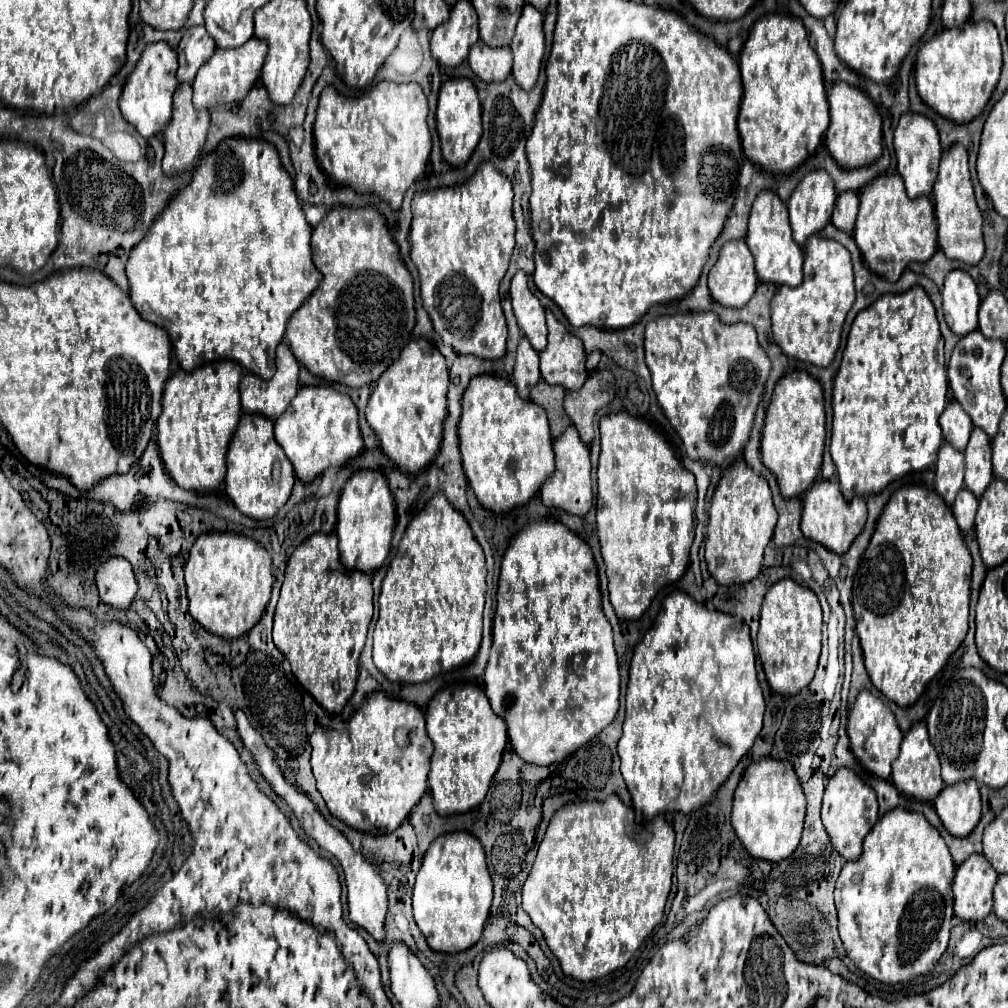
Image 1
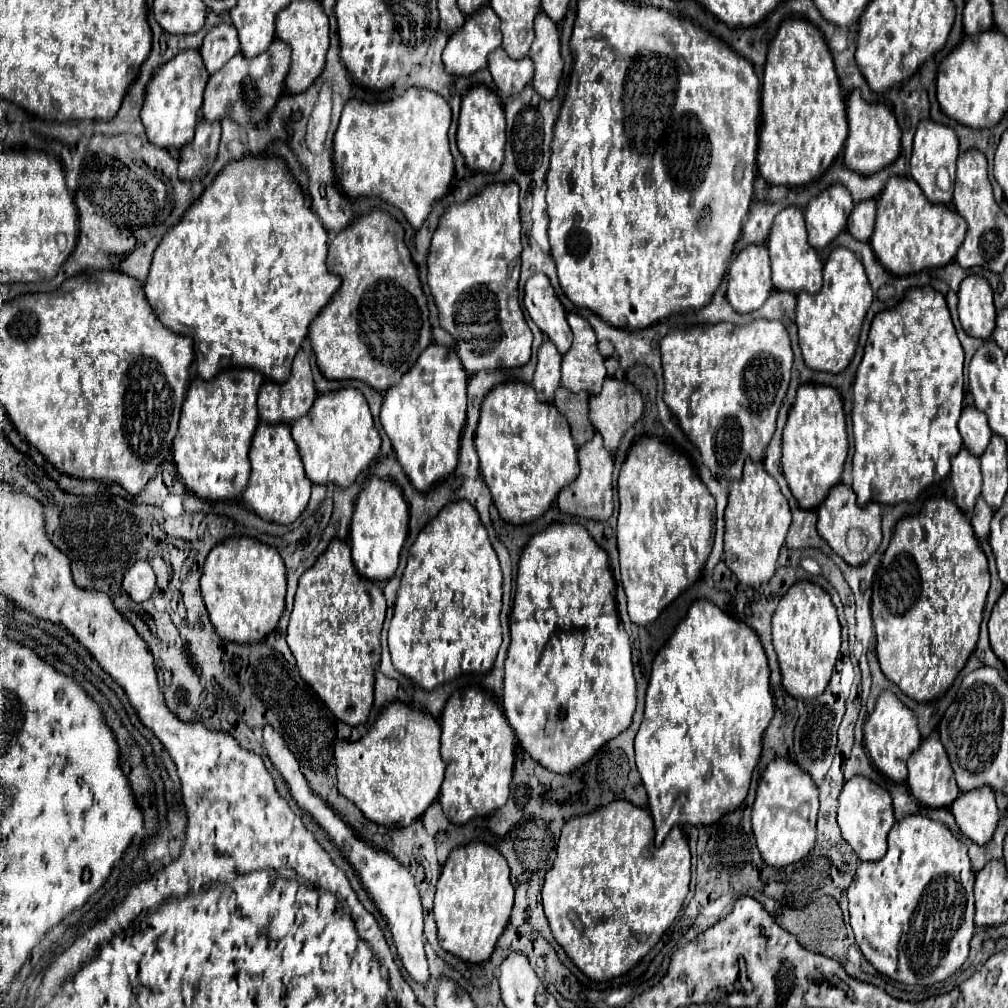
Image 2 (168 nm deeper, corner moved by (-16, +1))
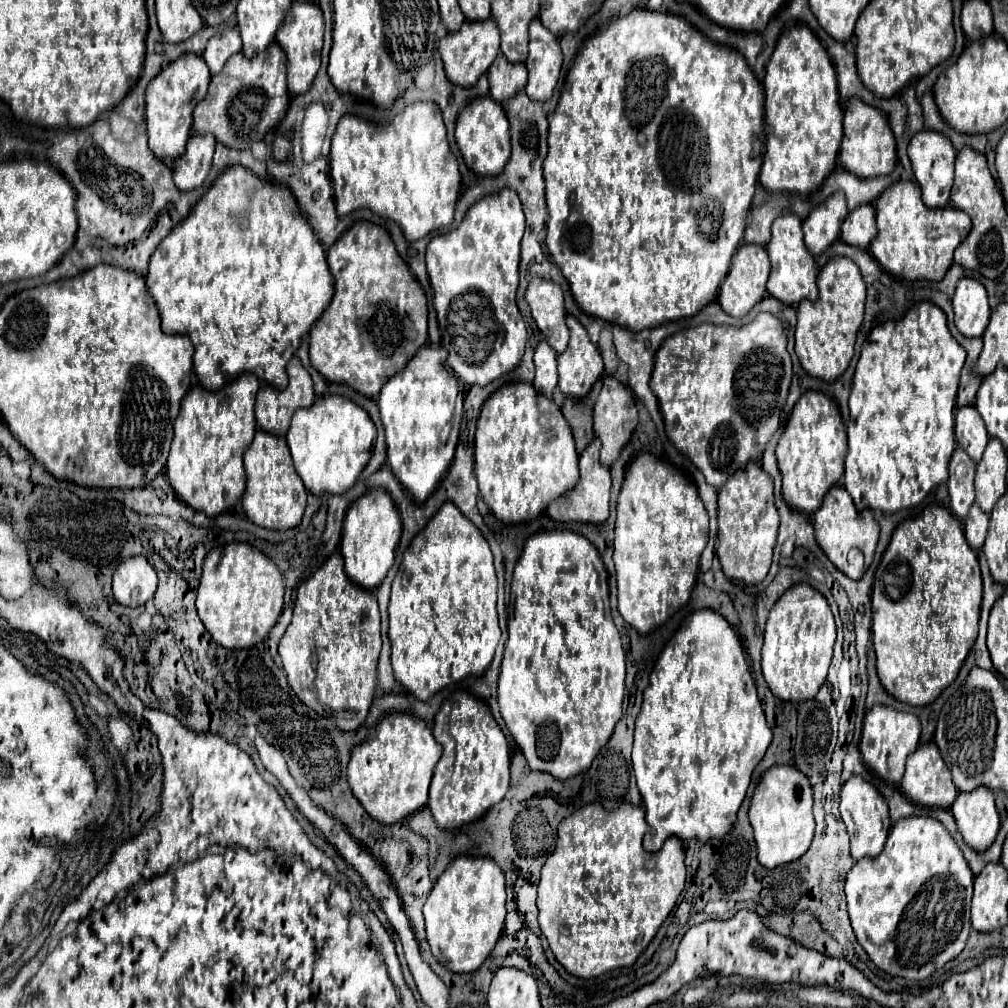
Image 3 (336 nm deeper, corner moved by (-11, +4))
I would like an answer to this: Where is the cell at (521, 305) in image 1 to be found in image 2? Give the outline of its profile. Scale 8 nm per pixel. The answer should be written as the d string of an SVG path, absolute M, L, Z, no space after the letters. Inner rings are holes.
M536 273L528 279L524 287L524 307L540 331L554 341L556 349L566 353L572 345L572 331L566 323L564 305L544 273Z

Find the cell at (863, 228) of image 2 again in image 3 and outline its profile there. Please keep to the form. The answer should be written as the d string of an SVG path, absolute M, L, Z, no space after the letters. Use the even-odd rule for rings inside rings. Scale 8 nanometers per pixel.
M863 204L863 208L855 208L849 212L847 220L841 226L841 240L857 246L867 248L875 236L875 208L871 204Z

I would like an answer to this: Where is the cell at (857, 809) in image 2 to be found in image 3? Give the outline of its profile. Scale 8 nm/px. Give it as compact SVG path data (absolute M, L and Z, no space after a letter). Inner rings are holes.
M851 776L843 788L841 788L841 820L847 826L847 832L851 836L851 856L855 860L861 860L865 856L879 856L879 852L885 846L889 828L891 828L891 820L889 820L889 808L887 808L887 800L883 800L883 796L879 794L879 790L869 784L867 780L863 780L861 776Z

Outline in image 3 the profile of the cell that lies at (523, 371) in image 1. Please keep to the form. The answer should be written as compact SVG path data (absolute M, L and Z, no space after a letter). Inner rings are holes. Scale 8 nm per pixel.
M541 340L535 348L535 380L533 386L537 392L543 392L543 396L551 398L553 390L557 388L557 354L555 350Z

